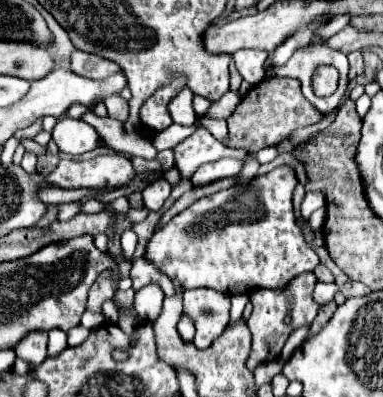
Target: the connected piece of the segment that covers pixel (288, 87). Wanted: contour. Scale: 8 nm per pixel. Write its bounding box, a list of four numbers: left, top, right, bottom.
[227,77,323,153]

